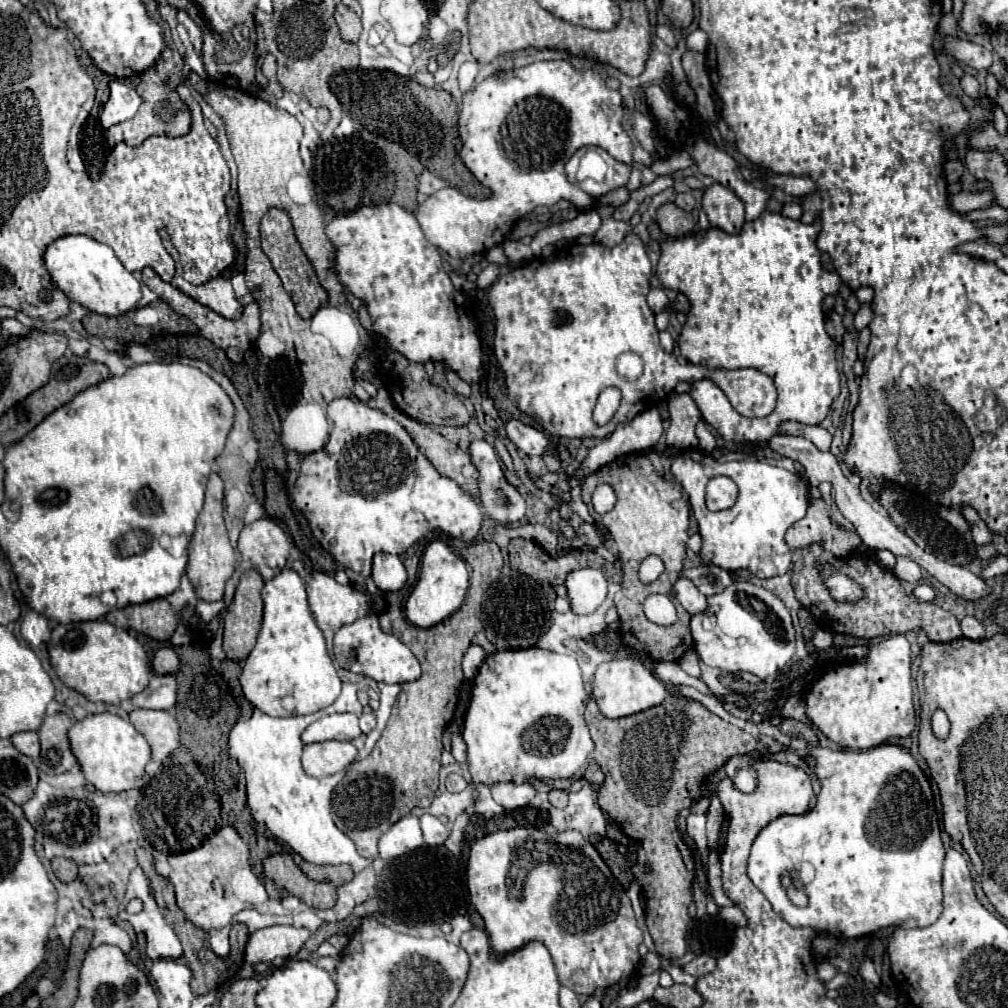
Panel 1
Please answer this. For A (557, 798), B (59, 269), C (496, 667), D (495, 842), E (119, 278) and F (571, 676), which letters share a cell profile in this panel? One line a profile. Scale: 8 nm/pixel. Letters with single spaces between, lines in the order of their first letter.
A
B E
C F
D

